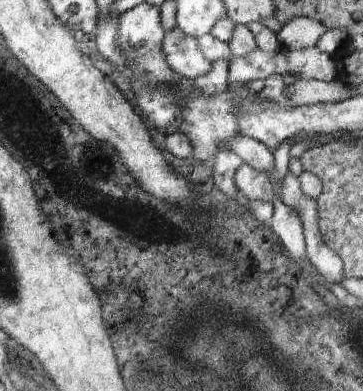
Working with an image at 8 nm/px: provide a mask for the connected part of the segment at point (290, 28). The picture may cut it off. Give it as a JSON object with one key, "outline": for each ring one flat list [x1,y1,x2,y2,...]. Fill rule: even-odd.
{"outline":[[297,17,285,22,281,31,277,33,277,38,281,46,299,50,299,48,316,46,325,32,327,28,323,22,313,20,313,18]]}

